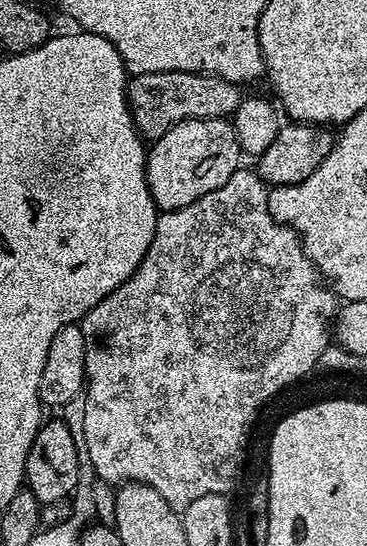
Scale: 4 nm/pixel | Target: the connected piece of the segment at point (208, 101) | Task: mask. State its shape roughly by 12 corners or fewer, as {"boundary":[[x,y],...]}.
{"boundary":[[135,73],[126,83],[147,142],[176,123],[229,118],[239,86],[208,73]]}

